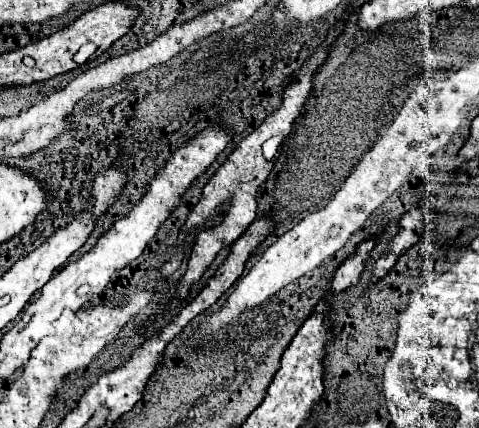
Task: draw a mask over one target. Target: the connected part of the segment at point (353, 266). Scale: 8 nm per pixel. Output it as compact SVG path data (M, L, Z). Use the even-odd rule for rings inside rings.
M376 238L362 242L356 248L356 254L352 258L348 258L344 264L340 264L340 268L336 270L336 274L332 278L332 292L342 292L360 278L364 262L370 256L370 252L374 250L374 244L376 244Z

